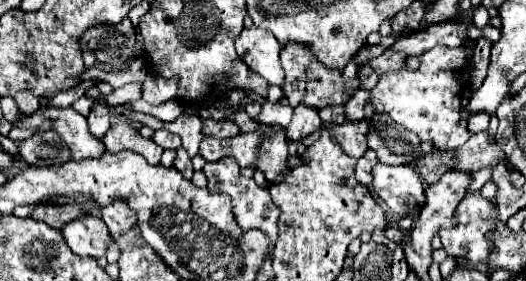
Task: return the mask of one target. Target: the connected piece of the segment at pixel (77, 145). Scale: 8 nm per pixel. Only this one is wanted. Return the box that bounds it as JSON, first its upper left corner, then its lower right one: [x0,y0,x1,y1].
[17,105,105,161]

